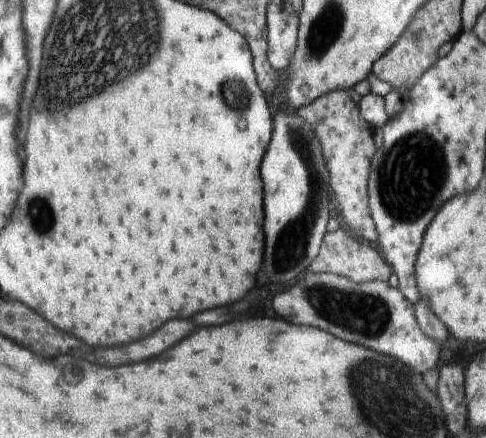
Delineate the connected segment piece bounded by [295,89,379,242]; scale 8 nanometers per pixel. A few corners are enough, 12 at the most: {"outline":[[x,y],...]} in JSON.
{"outline":[[346,89],[295,110],[319,140],[342,218],[378,240],[374,128]]}

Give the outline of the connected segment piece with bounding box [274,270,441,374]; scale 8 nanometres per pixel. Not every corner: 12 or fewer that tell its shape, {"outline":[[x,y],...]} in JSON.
{"outline":[[332,273],[274,298],[312,324],[422,374],[441,362],[415,306],[388,282]]}

